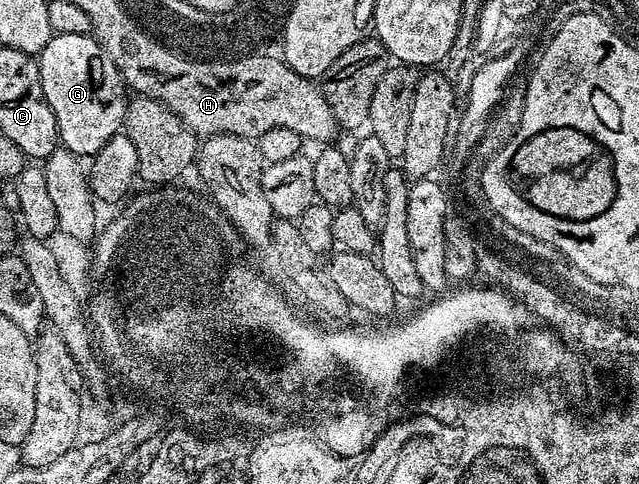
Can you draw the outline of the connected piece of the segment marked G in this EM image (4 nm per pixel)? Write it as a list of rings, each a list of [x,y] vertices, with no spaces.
[[[56,34],[47,43],[47,47],[39,55],[41,67],[41,90],[45,101],[51,107],[57,124],[57,136],[64,148],[77,154],[78,158],[89,159],[98,153],[115,134],[122,132],[125,123],[125,107],[127,104],[127,86],[121,80],[121,72],[105,53],[100,41],[89,35]]]

